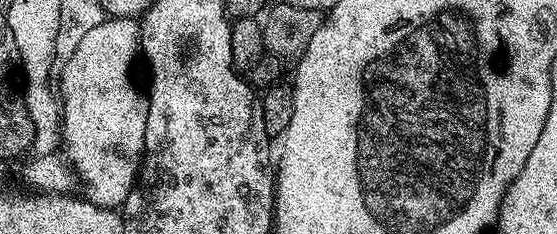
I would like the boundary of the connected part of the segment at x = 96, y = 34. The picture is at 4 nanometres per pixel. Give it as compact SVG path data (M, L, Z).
M106 18L102 24L84 34L72 58L68 58L60 68L60 144L64 150L66 147L65 159L72 165L81 187L82 184L86 187L85 199L100 208L121 209L138 179L138 169L146 147L146 96L138 93L130 77L130 67L139 52L139 25L130 18Z

